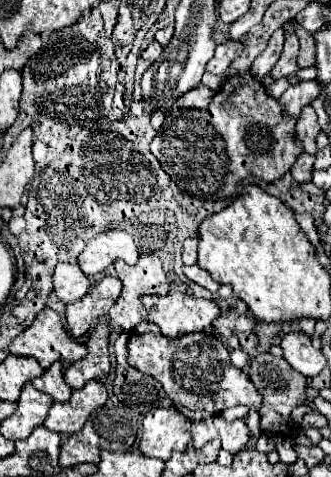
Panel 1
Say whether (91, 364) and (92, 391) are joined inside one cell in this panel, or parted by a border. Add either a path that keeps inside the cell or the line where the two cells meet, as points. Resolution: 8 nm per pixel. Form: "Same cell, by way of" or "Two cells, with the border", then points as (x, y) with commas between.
Two cells, with the border (73, 389), (82, 388), (85, 384), (87, 384), (87, 382), (90, 382), (91, 380), (100, 380)

